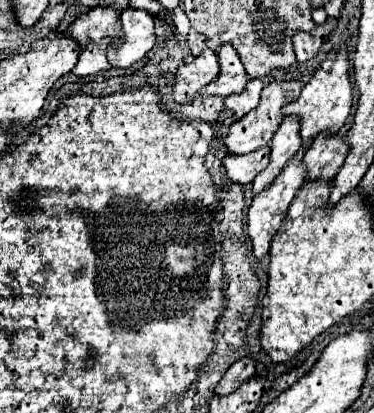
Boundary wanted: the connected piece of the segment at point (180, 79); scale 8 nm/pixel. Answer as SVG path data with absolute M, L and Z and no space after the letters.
M208 48L192 62L184 62L178 66L174 80L174 100L180 104L190 102L198 94L198 88L210 84L214 76L218 76L218 58Z

